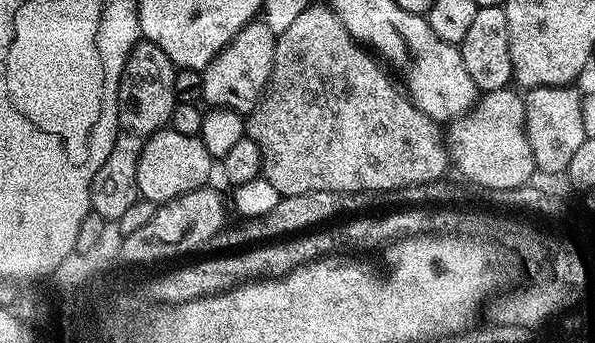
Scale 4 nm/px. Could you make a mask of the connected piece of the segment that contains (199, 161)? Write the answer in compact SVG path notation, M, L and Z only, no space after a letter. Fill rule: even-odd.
M162 129L156 131L143 145L137 170L137 193L149 203L160 205L206 186L212 171L215 171L215 161L198 136Z

